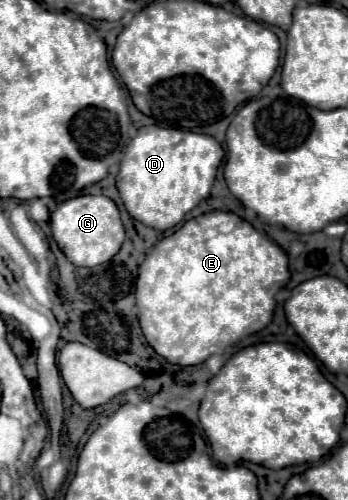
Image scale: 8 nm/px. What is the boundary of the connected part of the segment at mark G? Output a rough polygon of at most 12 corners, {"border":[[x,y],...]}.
{"border":[[79,195],[49,219],[75,267],[113,259],[125,239],[117,205]]}

